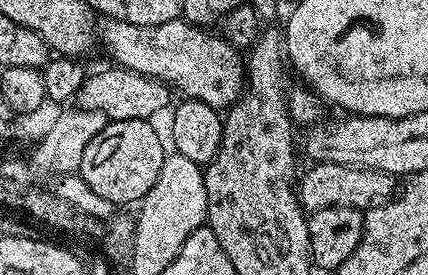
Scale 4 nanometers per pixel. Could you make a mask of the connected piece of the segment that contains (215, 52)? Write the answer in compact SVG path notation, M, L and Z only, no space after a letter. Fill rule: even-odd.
M123 17L103 20L102 45L108 49L113 64L148 75L151 79L161 79L176 87L189 99L197 99L217 109L227 109L244 93L246 86L246 63L241 52L233 43L227 43L219 34L211 35L211 30L195 26L183 18L166 21L166 25L134 25Z

